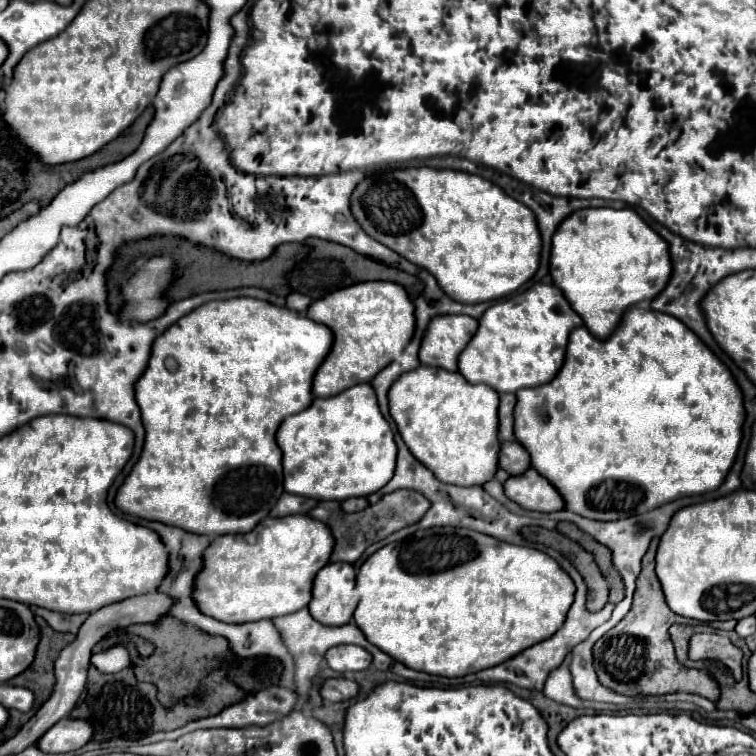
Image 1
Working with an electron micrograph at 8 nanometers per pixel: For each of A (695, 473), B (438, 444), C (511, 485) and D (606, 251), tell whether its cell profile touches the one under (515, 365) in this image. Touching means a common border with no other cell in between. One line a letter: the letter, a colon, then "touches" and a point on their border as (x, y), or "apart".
A: touches (561, 365)
B: touches (478, 382)
C: apart
D: touches (569, 303)

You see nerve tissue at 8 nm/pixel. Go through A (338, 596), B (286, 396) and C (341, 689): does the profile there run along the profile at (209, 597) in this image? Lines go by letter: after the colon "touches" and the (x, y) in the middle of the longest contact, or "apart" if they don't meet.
A: touches (313, 581)
B: touches (240, 533)
C: apart

